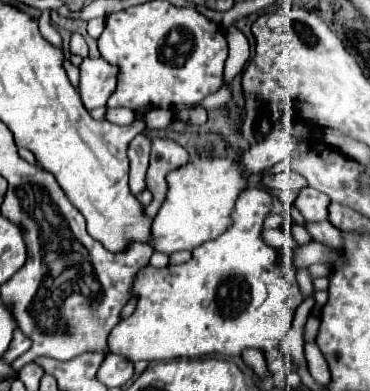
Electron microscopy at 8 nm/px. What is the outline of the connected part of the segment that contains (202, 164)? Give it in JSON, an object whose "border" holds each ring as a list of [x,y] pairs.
{"border":[[[253,145],[245,151],[245,155],[241,157],[241,167],[237,167],[229,159],[207,159],[197,155],[195,159],[191,159],[189,165],[173,171],[167,177],[169,193],[157,217],[153,219],[149,245],[155,251],[171,255],[175,251],[193,251],[205,241],[211,241],[213,237],[221,235],[229,227],[229,213],[233,209],[233,201],[241,191],[247,189],[247,179],[243,179],[243,171],[263,173],[269,169],[266,173],[273,175],[282,171],[277,163],[279,159],[275,157],[275,151],[261,145]]]}

